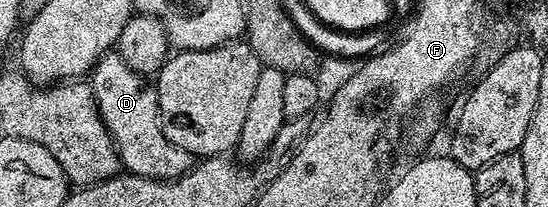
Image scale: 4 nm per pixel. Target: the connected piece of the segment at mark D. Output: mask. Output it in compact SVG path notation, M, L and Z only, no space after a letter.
M112 51L101 57L96 68L90 74L90 84L92 86L92 96L96 98L96 105L100 108L100 118L104 120L104 125L108 133L112 136L112 142L116 144L116 151L120 154L121 166L127 172L137 173L140 177L149 177L155 181L175 181L183 173L189 173L194 164L194 158L190 151L182 151L160 129L159 120L154 116L156 109L156 87L155 84L145 74L135 73L121 59L120 54Z

